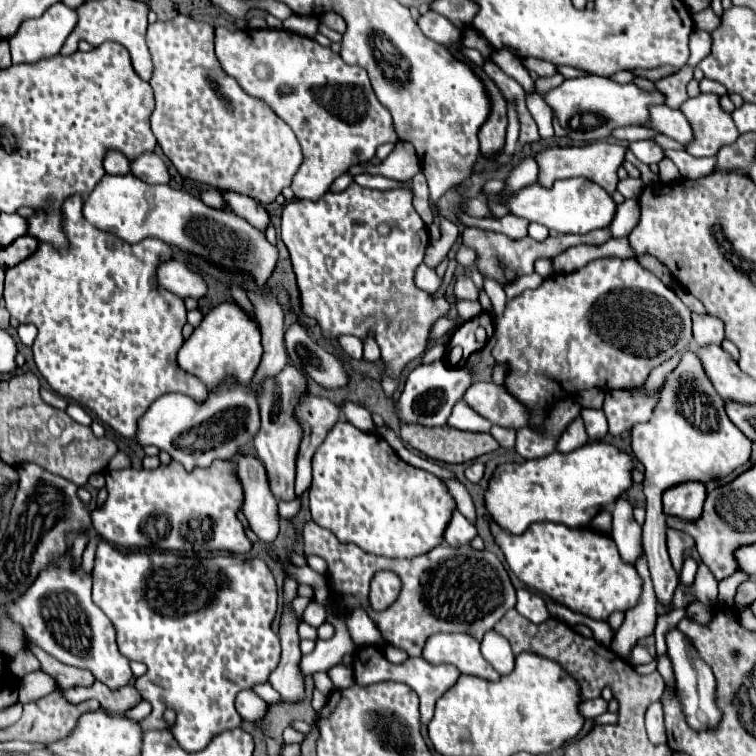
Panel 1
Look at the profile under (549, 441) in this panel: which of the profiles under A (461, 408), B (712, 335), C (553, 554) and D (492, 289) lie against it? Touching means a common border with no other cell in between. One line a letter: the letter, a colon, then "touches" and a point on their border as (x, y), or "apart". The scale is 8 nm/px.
A: apart
B: touches (692, 327)
C: apart
D: touches (504, 310)

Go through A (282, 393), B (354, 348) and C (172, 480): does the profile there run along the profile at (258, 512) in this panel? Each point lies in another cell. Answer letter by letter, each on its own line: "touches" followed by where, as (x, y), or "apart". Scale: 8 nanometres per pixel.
A: touches (267, 478)
B: apart
C: touches (240, 485)

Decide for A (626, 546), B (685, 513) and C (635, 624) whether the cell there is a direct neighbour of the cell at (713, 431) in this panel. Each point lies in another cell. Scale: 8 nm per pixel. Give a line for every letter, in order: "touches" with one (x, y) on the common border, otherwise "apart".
A: touches (641, 539)
B: touches (673, 487)
C: touches (650, 578)

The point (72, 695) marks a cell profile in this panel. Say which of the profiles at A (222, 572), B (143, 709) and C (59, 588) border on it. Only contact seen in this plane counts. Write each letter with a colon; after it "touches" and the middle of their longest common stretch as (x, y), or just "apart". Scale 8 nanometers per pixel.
A: touches (137, 690)
B: touches (132, 706)
C: touches (109, 687)

